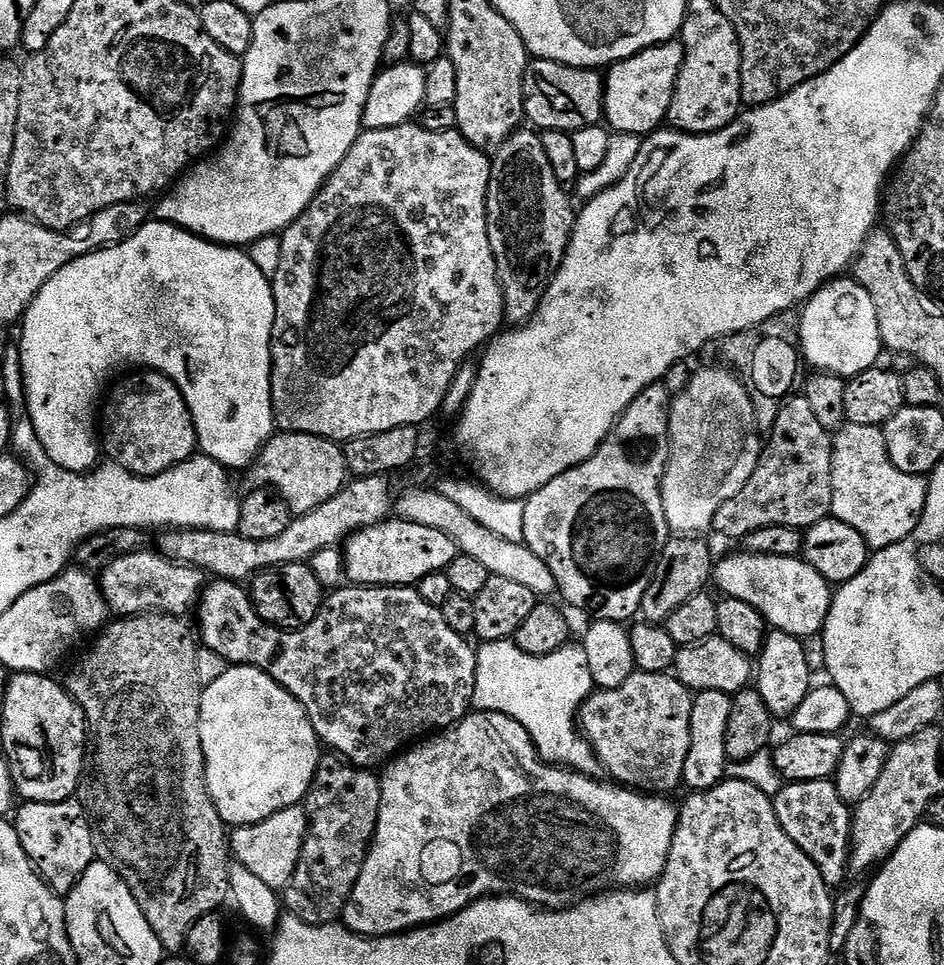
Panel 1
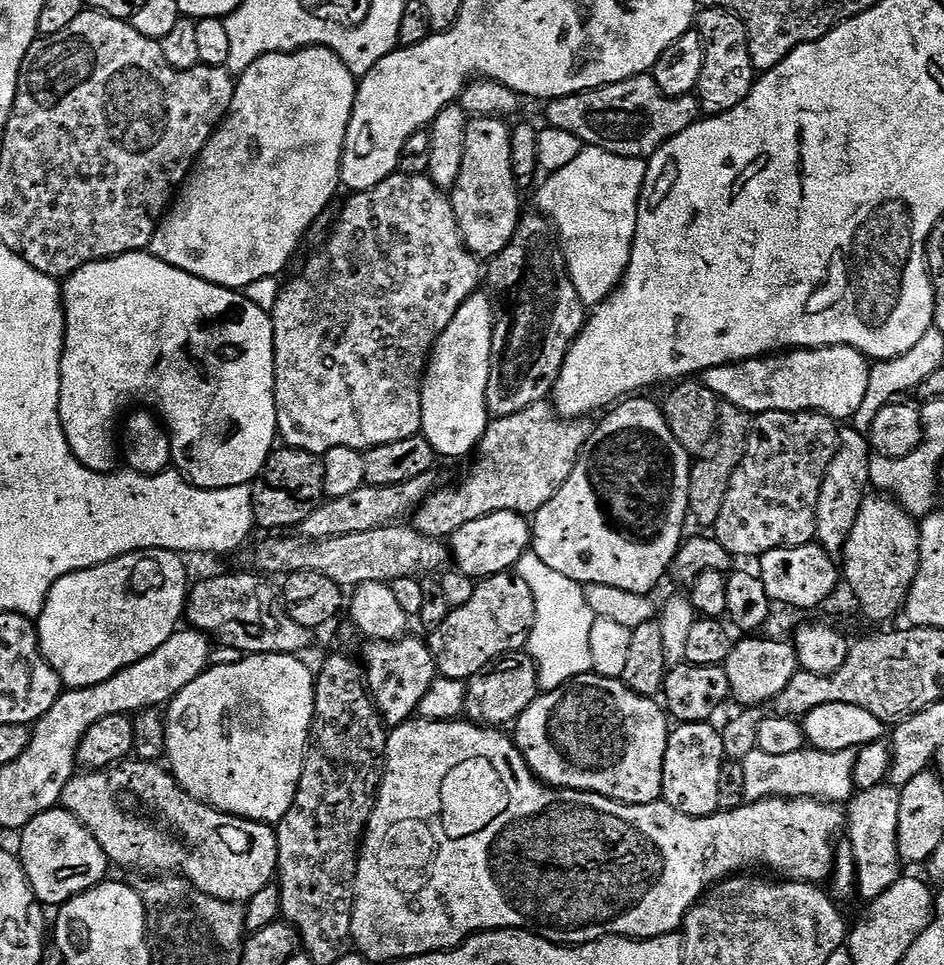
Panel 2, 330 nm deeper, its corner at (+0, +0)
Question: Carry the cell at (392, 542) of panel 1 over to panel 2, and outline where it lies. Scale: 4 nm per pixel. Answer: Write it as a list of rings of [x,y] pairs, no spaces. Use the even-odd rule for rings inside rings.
[[[495,512],[486,514],[474,522],[458,529],[450,537],[450,556],[462,574],[473,578],[497,576],[500,572],[515,569],[522,554],[529,551],[532,529],[529,521],[517,512]]]

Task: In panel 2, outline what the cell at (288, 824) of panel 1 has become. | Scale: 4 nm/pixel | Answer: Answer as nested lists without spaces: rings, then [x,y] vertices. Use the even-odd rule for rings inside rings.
[[[129,758],[122,764],[94,771],[81,771],[72,777],[66,786],[62,807],[74,818],[82,822],[94,834],[98,846],[108,856],[113,865],[120,868],[133,868],[136,872],[156,874],[179,874],[207,896],[216,900],[231,900],[243,905],[258,890],[273,883],[278,869],[278,842],[276,828],[271,824],[261,824],[258,820],[244,820],[241,816],[230,816],[219,812],[202,800],[196,800],[176,783],[171,771],[165,770],[156,762],[139,758]]]

